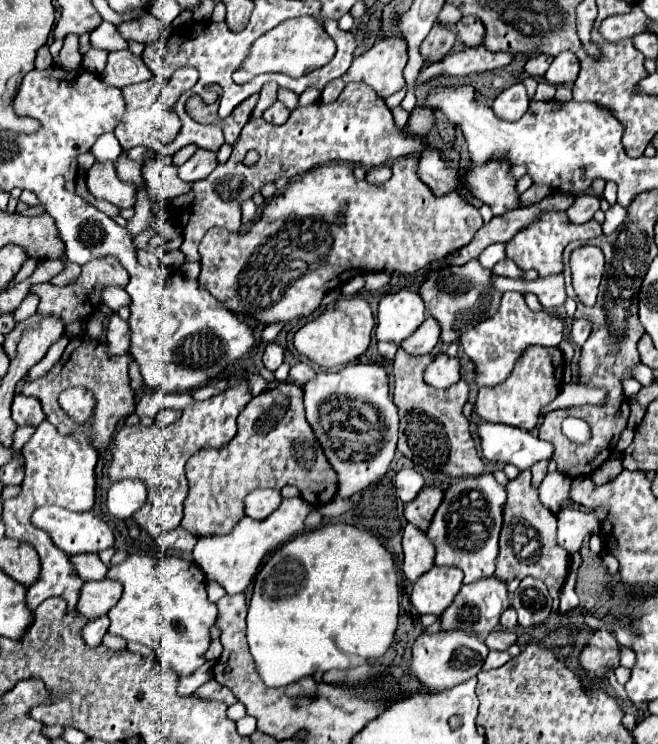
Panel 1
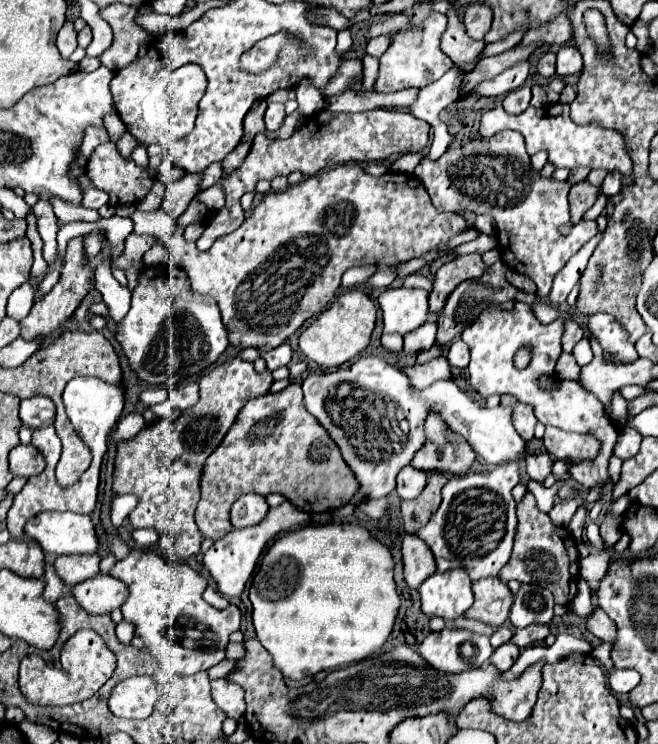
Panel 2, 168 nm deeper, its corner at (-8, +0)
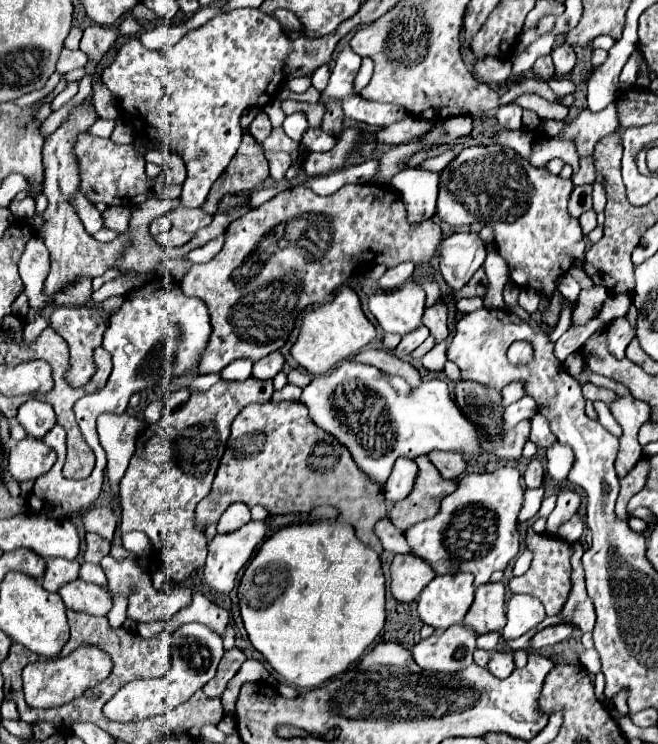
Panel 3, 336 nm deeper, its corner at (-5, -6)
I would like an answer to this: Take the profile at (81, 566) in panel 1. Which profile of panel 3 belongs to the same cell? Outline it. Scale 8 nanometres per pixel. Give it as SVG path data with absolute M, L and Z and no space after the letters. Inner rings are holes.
M51 558L47 562L47 570L41 586L49 592L57 592L63 584L75 580L79 576L79 562L65 558Z

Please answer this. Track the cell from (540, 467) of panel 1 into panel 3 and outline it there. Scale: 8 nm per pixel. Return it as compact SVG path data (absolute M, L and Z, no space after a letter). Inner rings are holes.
M531 460L523 478L525 478L527 488L539 488L543 484L543 466L541 466L541 462Z

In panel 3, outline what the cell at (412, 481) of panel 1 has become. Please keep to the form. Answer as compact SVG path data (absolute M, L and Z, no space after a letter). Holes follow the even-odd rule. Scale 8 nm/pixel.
M397 458L391 476L385 482L385 498L389 502L403 500L417 478L417 464L411 458Z

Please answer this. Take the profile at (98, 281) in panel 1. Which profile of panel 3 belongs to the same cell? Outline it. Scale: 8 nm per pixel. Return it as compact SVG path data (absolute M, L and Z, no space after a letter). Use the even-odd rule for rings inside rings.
M171 228L167 234L161 234L161 236L157 236L155 240L157 240L159 246L177 248L177 246L187 244L191 238L193 238L193 234L187 234L187 232L183 232L183 230L179 230L179 228Z

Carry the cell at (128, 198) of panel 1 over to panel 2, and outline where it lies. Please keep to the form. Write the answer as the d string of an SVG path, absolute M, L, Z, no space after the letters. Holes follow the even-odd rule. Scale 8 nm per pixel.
M112 142L92 152L86 172L96 188L108 192L112 206L138 204L152 188L152 176L132 160L124 160Z

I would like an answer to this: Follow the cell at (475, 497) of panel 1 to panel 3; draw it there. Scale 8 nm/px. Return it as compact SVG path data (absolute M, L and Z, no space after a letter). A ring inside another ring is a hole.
M497 468L485 474L467 474L457 490L447 496L435 518L423 520L409 530L405 538L413 552L429 562L435 574L471 572L475 586L487 584L495 570L505 570L519 552L517 514L523 504L521 476L515 468Z

